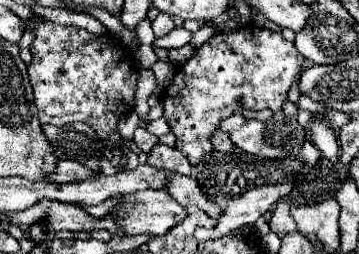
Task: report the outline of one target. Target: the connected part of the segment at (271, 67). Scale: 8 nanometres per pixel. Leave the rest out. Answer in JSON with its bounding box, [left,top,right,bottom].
[162,25,304,165]

